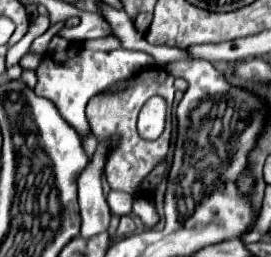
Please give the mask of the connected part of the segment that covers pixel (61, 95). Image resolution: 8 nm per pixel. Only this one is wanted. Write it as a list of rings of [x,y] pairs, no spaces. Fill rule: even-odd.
[[[119,48],[119,50],[113,50],[113,52],[95,52],[95,54],[91,54],[91,50],[73,50],[71,54],[69,52],[59,52],[59,54],[55,54],[55,58],[44,55],[37,70],[39,80],[37,80],[35,92],[39,96],[49,98],[51,102],[55,102],[61,116],[75,130],[79,130],[81,138],[85,140],[91,134],[91,128],[85,120],[87,100],[93,94],[97,94],[99,90],[105,90],[107,86],[113,86],[119,80],[125,80],[127,76],[135,74],[139,68],[152,63],[152,56],[141,51],[127,50],[127,48]]]

